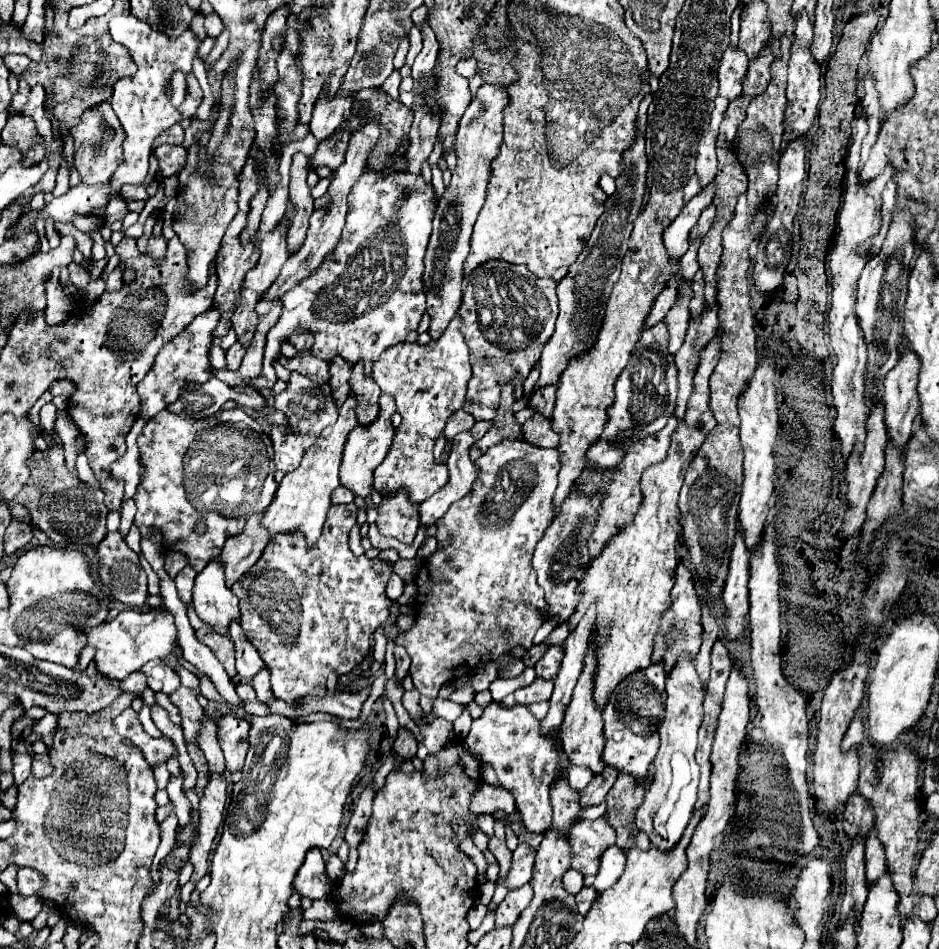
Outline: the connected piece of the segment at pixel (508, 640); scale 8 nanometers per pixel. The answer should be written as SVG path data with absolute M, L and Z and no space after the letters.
M506 440L490 448L476 462L476 468L478 476L472 482L470 492L456 500L436 524L438 548L424 562L428 568L428 588L416 598L416 622L406 632L400 632L398 626L384 628L388 642L404 646L410 654L410 676L414 688L430 698L436 698L438 690L444 684L454 682L458 674L464 674L462 670L472 670L478 664L498 660L516 646L530 650L532 638L542 626L542 620L538 620L542 588L538 588L538 582L534 580L530 560L538 540L554 518L552 496L560 468L558 450L536 448L524 440Z

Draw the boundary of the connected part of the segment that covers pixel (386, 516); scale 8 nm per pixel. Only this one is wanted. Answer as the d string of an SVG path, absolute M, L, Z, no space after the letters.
M404 492L386 496L378 508L376 526L382 536L392 536L404 544L412 544L418 530L418 506L406 500Z

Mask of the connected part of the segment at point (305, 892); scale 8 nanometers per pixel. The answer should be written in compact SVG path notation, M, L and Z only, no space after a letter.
M310 850L304 858L302 868L296 872L294 876L294 890L302 896L302 898L310 898L310 900L318 900L330 894L330 882L326 876L326 868L324 868L324 860L320 850Z

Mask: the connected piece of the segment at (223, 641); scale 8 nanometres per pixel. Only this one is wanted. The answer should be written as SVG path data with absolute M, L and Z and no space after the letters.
M192 606L188 608L188 618L192 622L196 638L202 644L206 644L216 654L216 658L224 664L228 676L234 678L236 676L236 668L234 668L234 642L228 638L228 634L226 636L218 636L216 632L210 632L210 628L206 628L206 624L202 624L198 620L198 616L196 616L196 612L194 612Z

